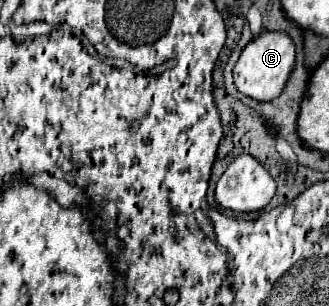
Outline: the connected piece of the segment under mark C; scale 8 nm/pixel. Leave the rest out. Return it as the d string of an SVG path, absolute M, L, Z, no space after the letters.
M264 31L242 49L242 55L234 67L234 85L246 97L252 97L256 101L272 101L282 93L294 63L296 47L290 35L282 31Z

